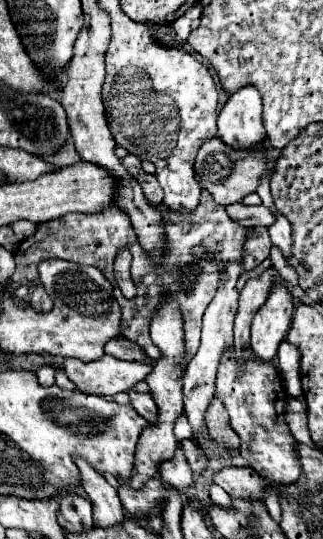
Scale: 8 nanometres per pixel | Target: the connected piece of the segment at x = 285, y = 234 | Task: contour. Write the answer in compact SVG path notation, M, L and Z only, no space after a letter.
M276 213L276 223L268 227L268 235L274 247L278 247L284 255L284 259L290 259L292 255L292 227L288 219L284 219L280 213Z

